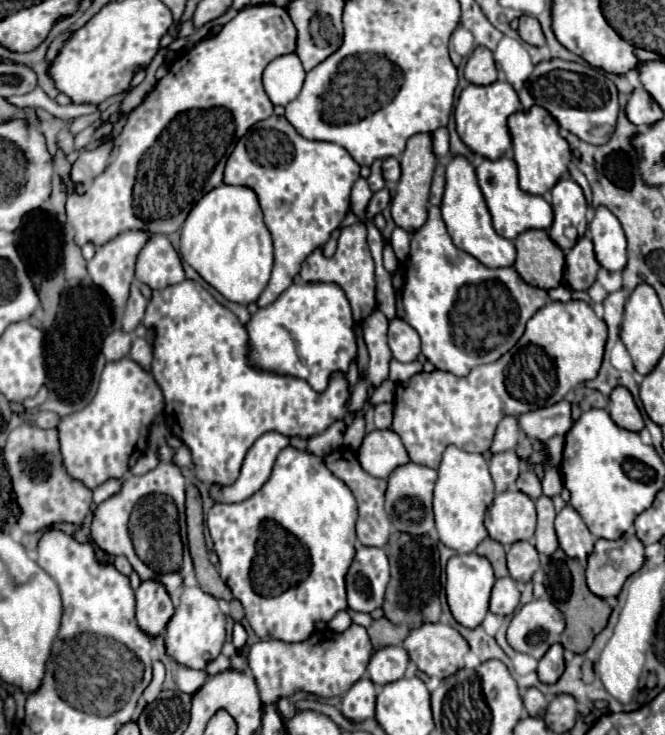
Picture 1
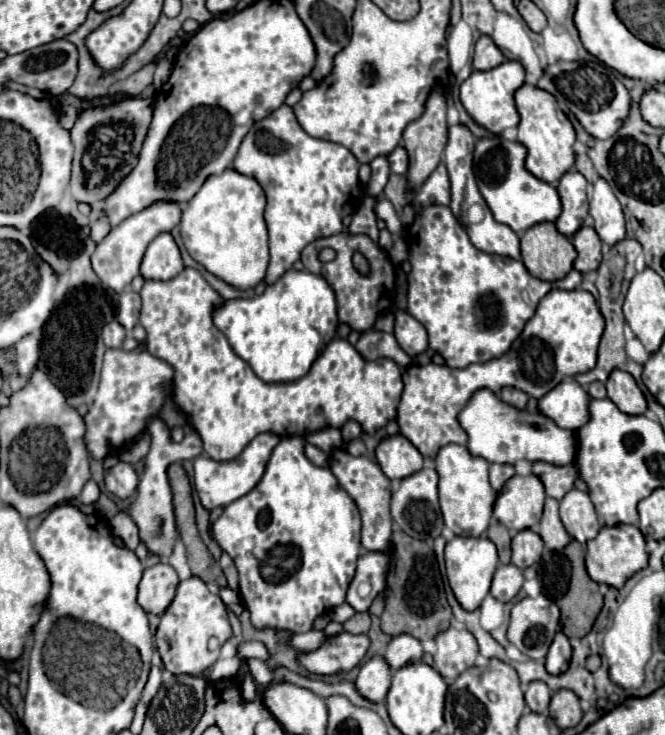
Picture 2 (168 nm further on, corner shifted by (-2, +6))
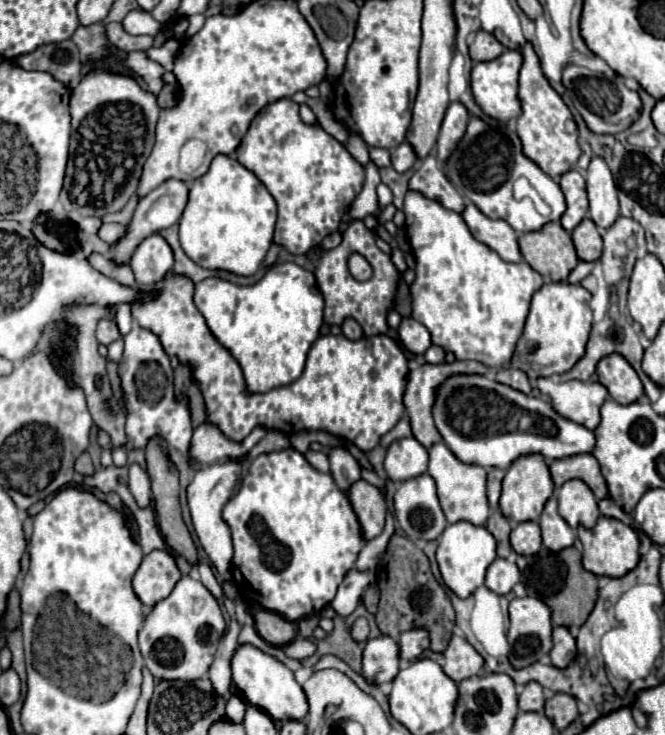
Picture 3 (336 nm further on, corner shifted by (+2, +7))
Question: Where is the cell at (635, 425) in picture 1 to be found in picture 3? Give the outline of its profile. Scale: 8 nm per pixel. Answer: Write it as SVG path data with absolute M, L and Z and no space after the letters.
M612 353L598 363L598 377L600 383L608 389L608 395L622 405L636 403L644 395L644 387L636 371L618 353Z

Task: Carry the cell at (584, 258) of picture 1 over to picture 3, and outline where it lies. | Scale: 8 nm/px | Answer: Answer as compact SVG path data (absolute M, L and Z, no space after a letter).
M584 219L572 231L572 241L574 241L580 261L592 263L592 261L598 261L598 257L602 255L602 237L600 237L600 231L592 219Z

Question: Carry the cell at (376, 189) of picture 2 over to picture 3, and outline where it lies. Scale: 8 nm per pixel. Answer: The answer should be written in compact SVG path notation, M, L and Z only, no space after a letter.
M370 149L370 161L382 169L382 167L388 167L390 165L390 153L386 149Z

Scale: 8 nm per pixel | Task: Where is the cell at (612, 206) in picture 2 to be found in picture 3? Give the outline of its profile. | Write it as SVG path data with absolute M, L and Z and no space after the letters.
M594 157L590 161L586 189L588 189L588 201L590 201L590 215L594 223L600 229L612 227L620 217L616 185L608 165L600 157Z

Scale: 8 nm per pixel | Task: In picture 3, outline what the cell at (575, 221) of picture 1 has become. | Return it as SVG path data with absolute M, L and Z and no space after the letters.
M570 169L568 173L564 173L560 177L560 189L566 197L566 211L560 219L560 223L568 233L572 233L572 229L584 219L584 215L588 211L584 177L576 169Z

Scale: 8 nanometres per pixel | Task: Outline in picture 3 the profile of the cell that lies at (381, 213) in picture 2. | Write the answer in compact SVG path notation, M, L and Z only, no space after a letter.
M368 163L366 167L366 181L364 187L360 191L360 195L354 199L354 203L350 205L350 221L362 221L368 215L376 215L380 205L378 205L378 195L376 195L376 185L380 183L380 175L378 169L374 167L374 163Z

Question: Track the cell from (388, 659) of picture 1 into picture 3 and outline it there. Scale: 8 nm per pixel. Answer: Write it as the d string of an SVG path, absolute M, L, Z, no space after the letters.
M414 629L414 631L406 631L398 637L398 645L400 645L400 657L406 661L418 659L424 649L428 649L430 639L428 633L424 629Z

